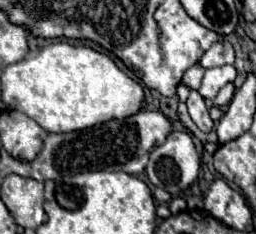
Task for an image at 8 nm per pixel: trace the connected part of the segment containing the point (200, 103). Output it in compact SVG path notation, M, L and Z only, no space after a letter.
M191 90L191 92L189 92L187 108L189 108L191 120L193 120L205 134L213 130L213 120L209 118L209 108L207 108L203 96L201 96L197 90Z

